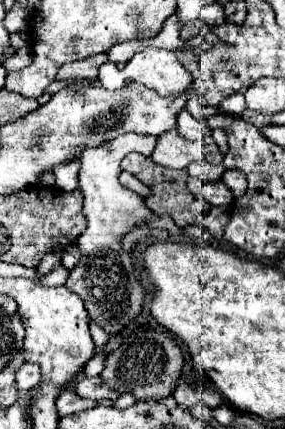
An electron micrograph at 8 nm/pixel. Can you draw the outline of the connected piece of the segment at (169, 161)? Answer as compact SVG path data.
M168 130L158 136L152 160L166 168L188 168L196 160L206 160L212 152L218 152L218 146L212 138L186 140L176 130Z

